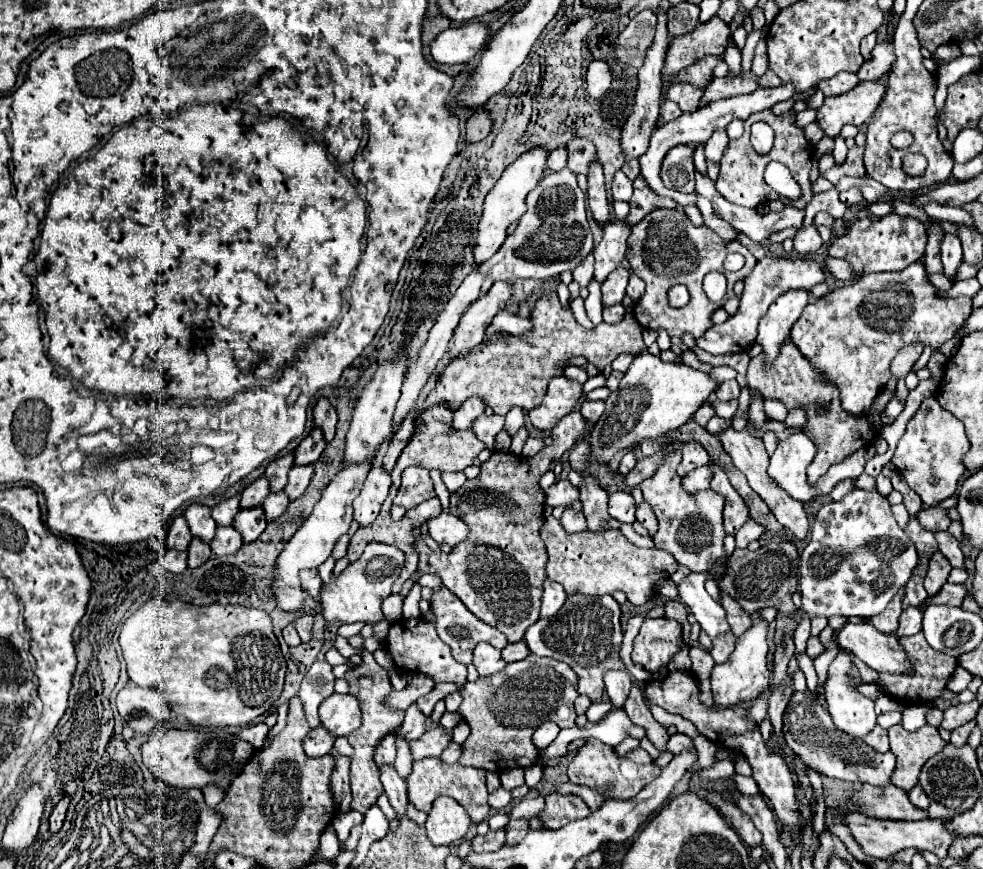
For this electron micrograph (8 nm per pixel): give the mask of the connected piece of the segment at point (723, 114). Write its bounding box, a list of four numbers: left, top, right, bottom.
[640,84,796,206]

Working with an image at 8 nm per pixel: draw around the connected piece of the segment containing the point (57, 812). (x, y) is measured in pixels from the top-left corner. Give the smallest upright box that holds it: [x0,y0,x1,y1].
[48,796,70,834]

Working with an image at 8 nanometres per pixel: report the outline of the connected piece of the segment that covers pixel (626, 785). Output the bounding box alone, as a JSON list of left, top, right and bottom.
[568,738,662,800]

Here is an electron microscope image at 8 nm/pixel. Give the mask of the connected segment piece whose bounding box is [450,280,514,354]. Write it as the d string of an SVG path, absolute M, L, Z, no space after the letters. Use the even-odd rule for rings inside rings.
M498 280L494 286L480 296L460 318L460 324L454 332L450 352L452 354L462 354L462 350L472 350L474 346L482 344L484 340L484 330L492 322L494 314L500 310L502 302L508 302L512 298L512 282L508 280Z

